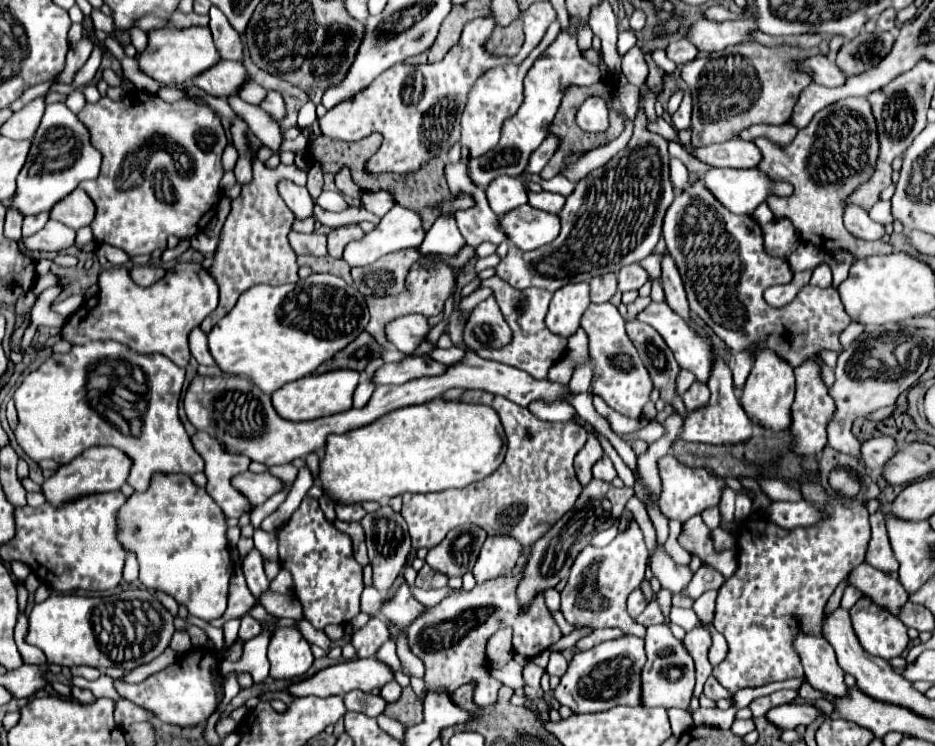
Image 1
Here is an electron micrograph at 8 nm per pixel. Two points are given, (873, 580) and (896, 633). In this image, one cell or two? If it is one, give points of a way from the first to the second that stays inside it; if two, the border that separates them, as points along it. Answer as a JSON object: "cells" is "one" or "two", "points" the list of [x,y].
{"cells":"two","points":[[864,595],[868,596],[875,604],[877,604],[877,606],[884,608],[893,616],[898,617]]}

